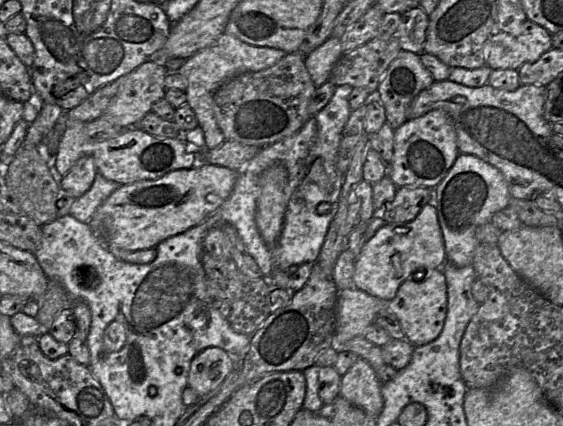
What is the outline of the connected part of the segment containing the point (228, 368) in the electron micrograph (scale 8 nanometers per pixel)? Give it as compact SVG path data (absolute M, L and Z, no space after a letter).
M208 347L191 361L188 387L199 397L214 391L230 374L239 367L240 360L218 347Z

